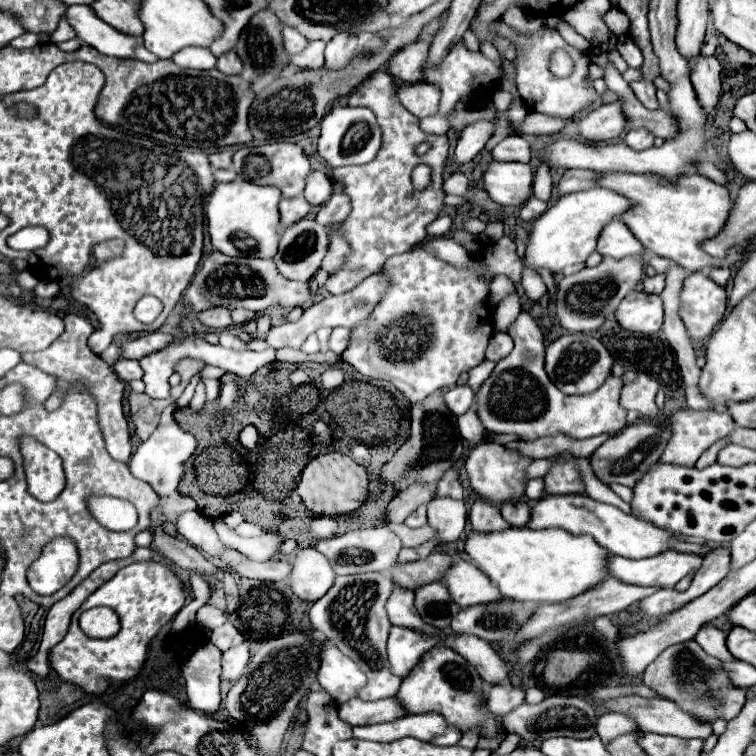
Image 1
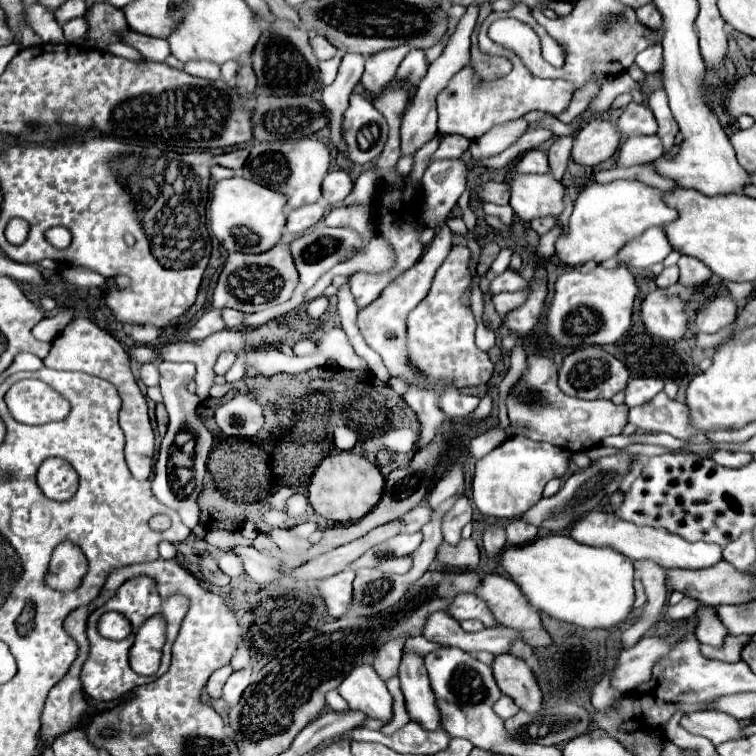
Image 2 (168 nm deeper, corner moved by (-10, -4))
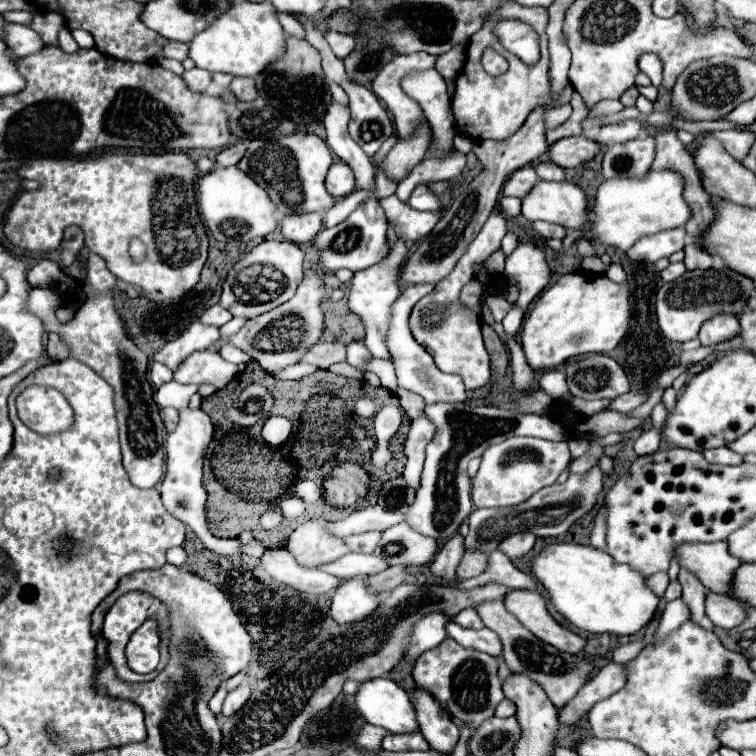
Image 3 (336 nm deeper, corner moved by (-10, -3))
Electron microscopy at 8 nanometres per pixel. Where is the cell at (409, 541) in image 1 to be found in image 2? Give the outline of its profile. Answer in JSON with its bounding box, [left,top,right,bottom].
[438,538,480,570]

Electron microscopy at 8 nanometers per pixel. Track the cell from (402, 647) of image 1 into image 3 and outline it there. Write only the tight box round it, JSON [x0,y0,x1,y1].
[412,687,458,753]

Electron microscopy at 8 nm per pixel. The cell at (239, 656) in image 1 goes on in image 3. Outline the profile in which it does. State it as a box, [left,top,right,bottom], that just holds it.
[222,685,250,717]

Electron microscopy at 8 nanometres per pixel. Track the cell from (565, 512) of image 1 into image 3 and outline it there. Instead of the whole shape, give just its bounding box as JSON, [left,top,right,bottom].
[674,541,740,593]

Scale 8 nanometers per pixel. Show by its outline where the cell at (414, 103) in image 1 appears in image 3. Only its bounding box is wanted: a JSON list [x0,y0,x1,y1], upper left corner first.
[452,3,552,139]

